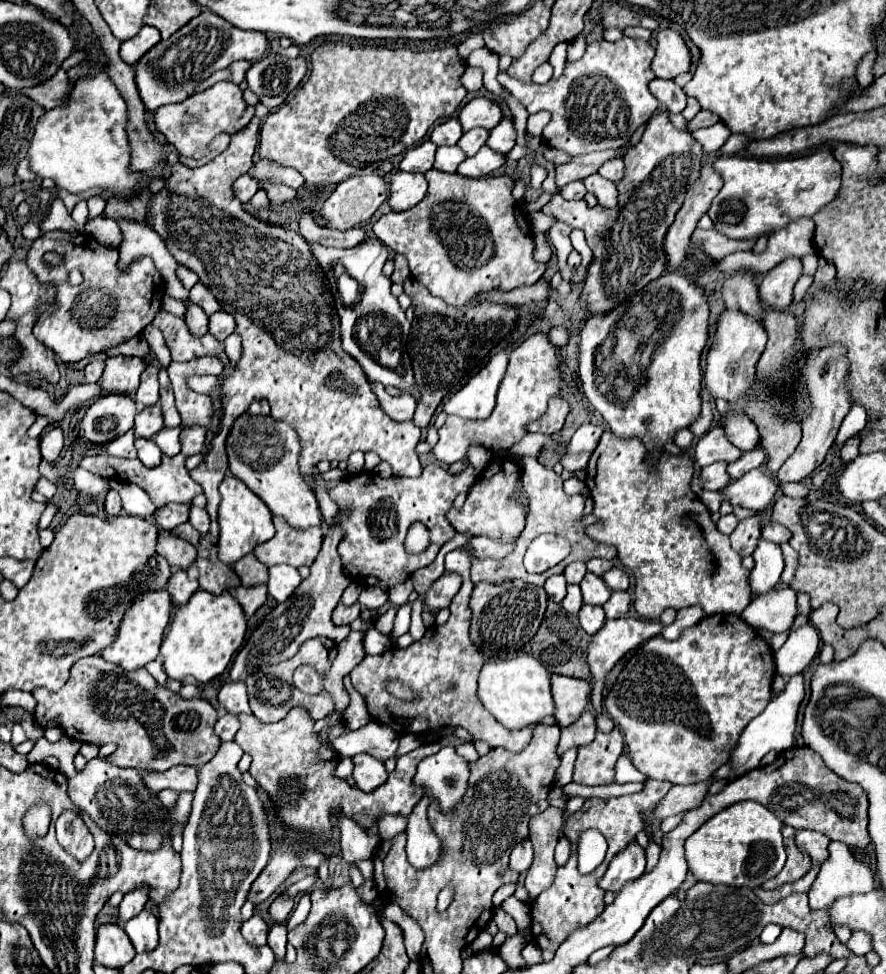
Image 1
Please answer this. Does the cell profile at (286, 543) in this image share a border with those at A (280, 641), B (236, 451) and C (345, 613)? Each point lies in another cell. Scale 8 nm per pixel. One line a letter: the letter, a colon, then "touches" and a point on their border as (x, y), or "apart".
A: touches (318, 552)
B: touches (293, 526)
C: apart

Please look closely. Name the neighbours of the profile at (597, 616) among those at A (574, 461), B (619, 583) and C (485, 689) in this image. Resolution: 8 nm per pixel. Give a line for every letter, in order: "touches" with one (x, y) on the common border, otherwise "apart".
A: apart
B: apart
C: apart

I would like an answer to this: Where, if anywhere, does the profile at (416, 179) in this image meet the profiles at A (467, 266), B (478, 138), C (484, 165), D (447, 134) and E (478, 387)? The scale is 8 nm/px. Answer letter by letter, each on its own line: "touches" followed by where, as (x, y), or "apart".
A: touches (417, 202)
B: apart
C: apart
D: apart
E: apart

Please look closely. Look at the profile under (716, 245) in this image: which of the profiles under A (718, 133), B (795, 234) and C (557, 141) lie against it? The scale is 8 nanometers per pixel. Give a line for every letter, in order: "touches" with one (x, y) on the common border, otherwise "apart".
A: apart
B: touches (725, 256)
C: apart

